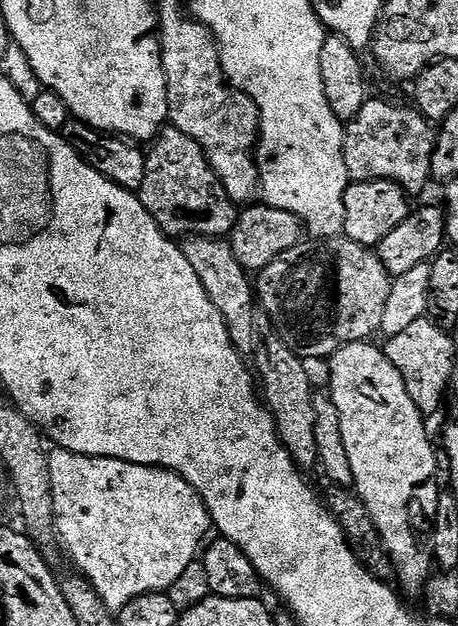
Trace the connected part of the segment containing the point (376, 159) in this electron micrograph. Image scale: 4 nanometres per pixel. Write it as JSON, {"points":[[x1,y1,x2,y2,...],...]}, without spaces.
{"points":[[367,98,364,108,352,122,345,124,346,132,344,161,353,182,390,180,405,188,407,195,417,197,422,194,428,181,431,182,431,153,434,151,435,130,431,122,413,106,398,105,382,99]]}

